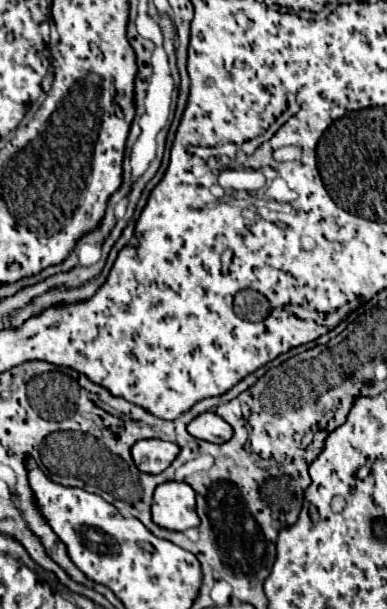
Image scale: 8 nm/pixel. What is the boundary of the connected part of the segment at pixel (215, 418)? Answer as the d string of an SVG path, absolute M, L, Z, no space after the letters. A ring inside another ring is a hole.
M202 413L188 425L190 435L210 441L210 443L226 443L232 437L232 427L216 413Z

